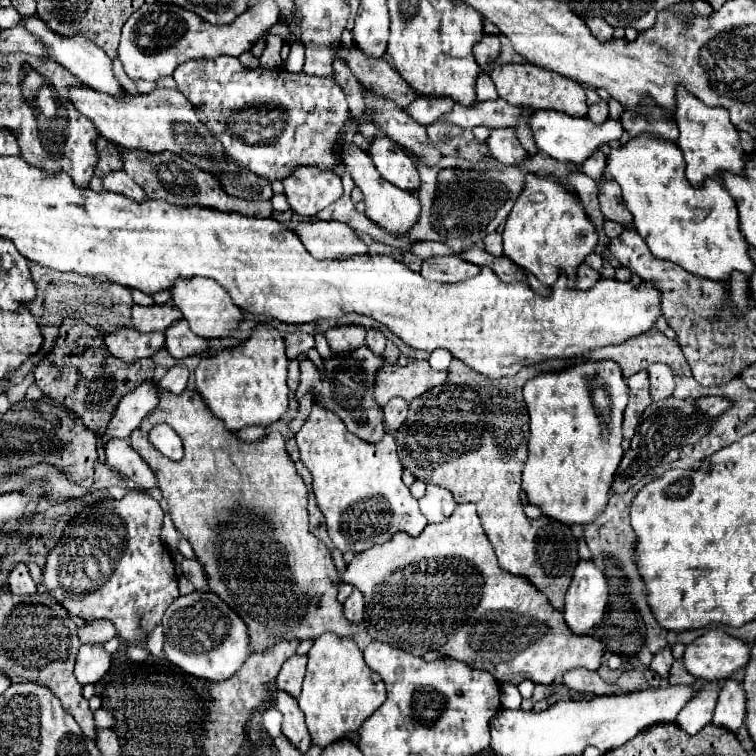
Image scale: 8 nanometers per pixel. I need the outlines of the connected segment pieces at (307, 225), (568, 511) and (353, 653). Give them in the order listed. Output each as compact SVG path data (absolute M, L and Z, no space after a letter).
M299 221L295 233L317 259L343 259L367 253L367 245L355 231L339 221Z
M583 359L567 369L561 369L561 371L549 371L549 373L541 373L533 379L529 379L525 385L523 385L523 399L525 399L525 405L527 405L527 411L529 411L529 417L531 417L531 437L529 437L529 459L527 459L527 465L523 469L523 491L527 493L529 497L529 503L533 505L539 505L543 509L543 513L551 519L557 519L557 521L563 521L565 525L587 525L591 523L607 505L607 499L611 495L609 487L611 487L611 481L613 481L613 473L623 457L623 449L621 449L621 421L623 421L623 411L627 407L627 399L629 399L629 387L625 383L625 377L621 373L621 367L615 363L615 361L591 361L591 359Z
M325 633L315 639L307 663L303 691L299 695L299 707L305 713L305 721L313 739L313 745L327 747L341 739L345 733L357 731L359 725L383 705L385 685L383 679L367 667L361 649L353 639L343 639Z

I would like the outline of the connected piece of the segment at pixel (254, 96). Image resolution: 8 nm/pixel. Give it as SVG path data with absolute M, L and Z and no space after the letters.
M217 57L217 59L193 59L193 61L183 63L183 65L179 65L179 69L175 69L173 79L177 81L177 89L195 105L195 111L197 111L199 121L203 121L203 123L209 127L209 131L215 135L215 139L221 141L225 153L233 159L235 165L247 167L249 171L257 173L259 177L263 177L263 179L267 179L267 181L275 181L275 179L283 181L283 179L289 177L297 167L307 167L307 165L311 165L311 167L319 167L319 169L333 169L333 167L339 163L337 159L333 159L331 147L335 145L337 133L339 133L339 129L343 127L343 123L347 121L347 117L349 117L349 107L347 107L343 89L341 89L335 81L331 81L331 77L311 77L311 75L305 75L303 71L301 71L301 73L289 73L289 71L285 71L283 67L277 67L277 69L263 69L263 67L247 69L247 67L243 67L243 65L239 63L237 57Z

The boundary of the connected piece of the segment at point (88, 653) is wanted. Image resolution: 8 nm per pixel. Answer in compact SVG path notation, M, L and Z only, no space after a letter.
M101 643L93 645L81 645L77 653L77 663L75 663L75 677L81 685L85 683L97 683L107 669L111 667L111 657L103 649Z

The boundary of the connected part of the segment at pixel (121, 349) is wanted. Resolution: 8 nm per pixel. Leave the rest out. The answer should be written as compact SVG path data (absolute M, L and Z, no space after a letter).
M123 327L103 335L109 353L123 361L135 361L155 355L163 347L163 333L139 333L133 327Z

